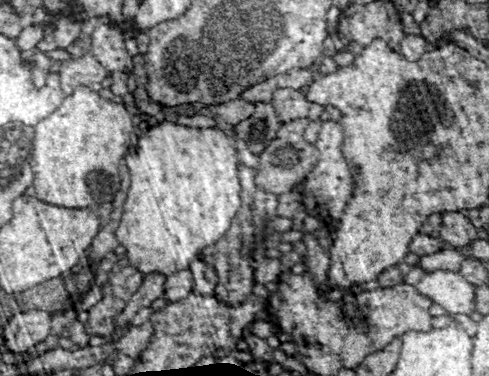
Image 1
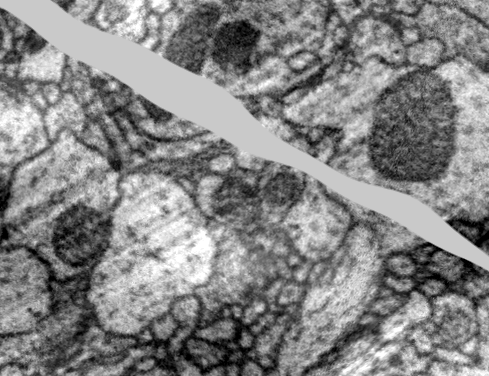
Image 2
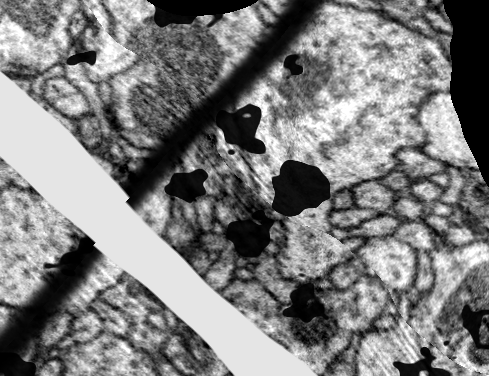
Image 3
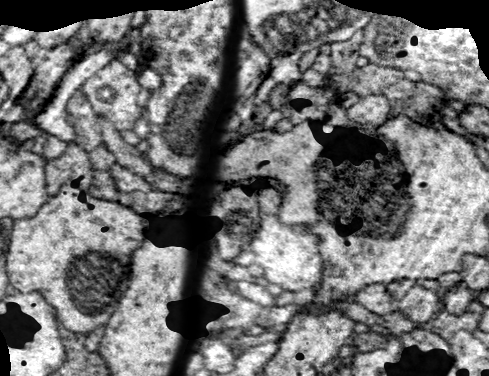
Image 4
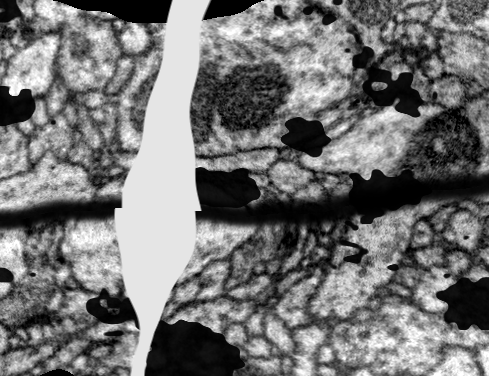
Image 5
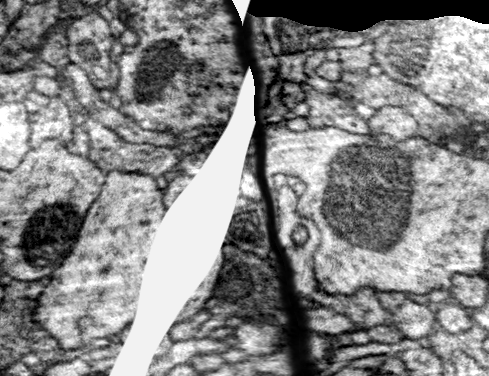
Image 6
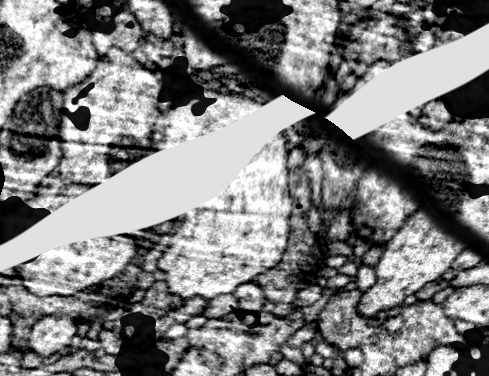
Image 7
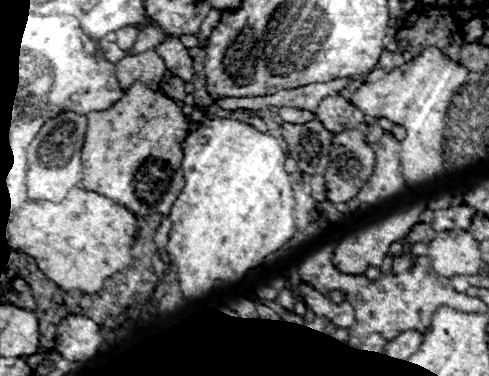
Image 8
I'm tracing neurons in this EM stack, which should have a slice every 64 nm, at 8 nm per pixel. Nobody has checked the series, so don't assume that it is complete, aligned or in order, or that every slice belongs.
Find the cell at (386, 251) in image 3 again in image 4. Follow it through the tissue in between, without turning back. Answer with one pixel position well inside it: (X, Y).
(367, 367)

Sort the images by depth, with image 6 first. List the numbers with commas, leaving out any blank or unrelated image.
6, 4, 2, 5, 8, 7, 1, 3

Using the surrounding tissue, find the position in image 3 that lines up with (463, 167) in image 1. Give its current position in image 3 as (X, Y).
(362, 141)

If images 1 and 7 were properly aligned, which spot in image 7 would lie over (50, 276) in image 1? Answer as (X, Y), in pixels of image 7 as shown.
(82, 285)

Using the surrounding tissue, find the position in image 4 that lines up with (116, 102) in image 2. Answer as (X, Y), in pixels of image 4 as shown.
(128, 148)

